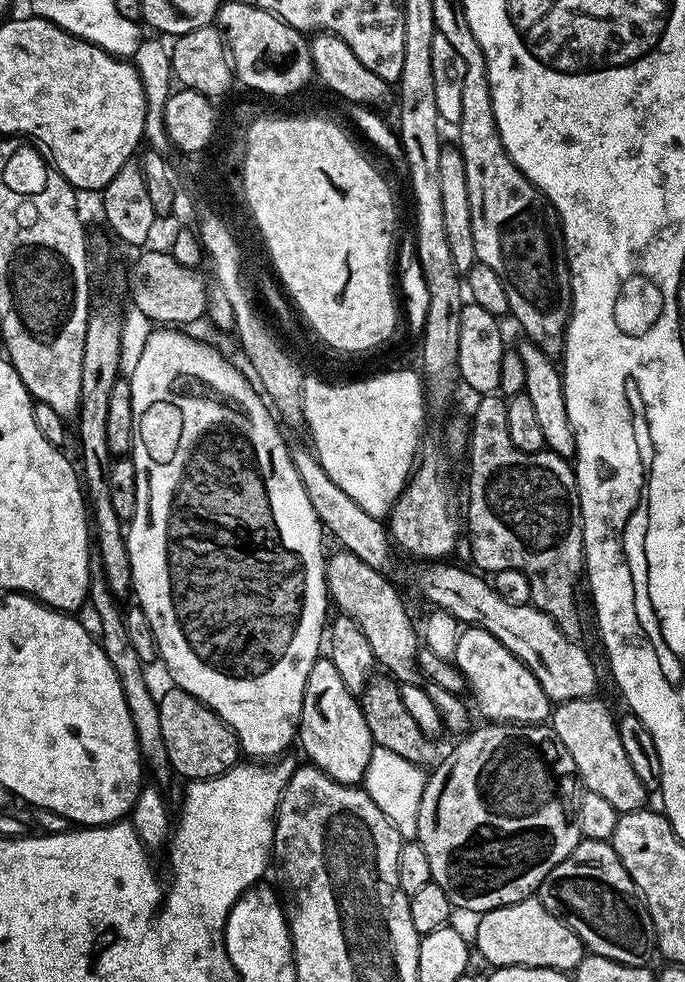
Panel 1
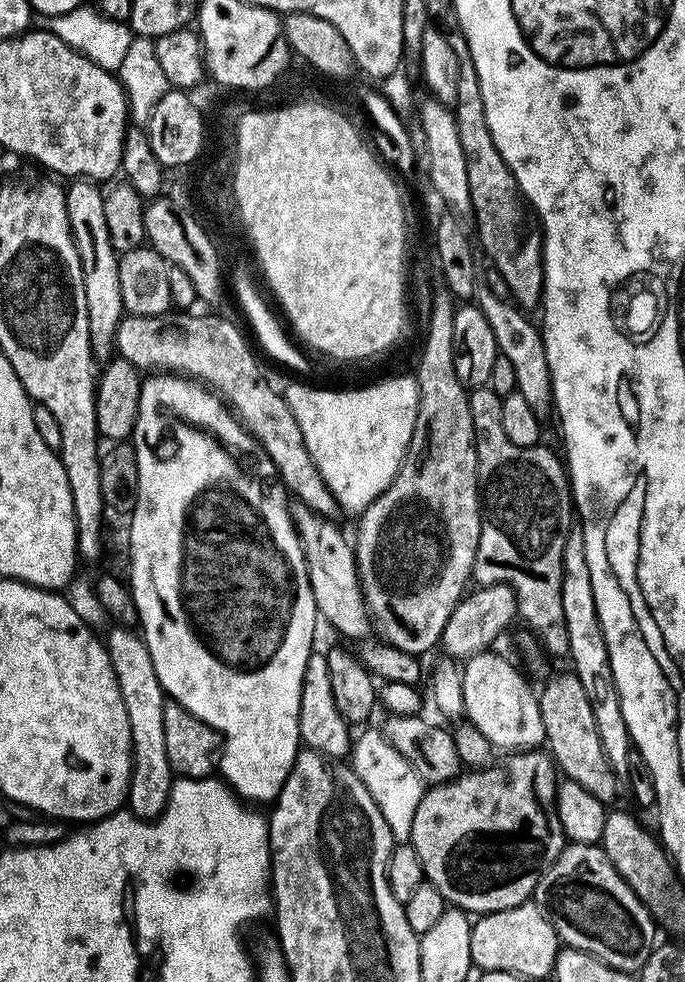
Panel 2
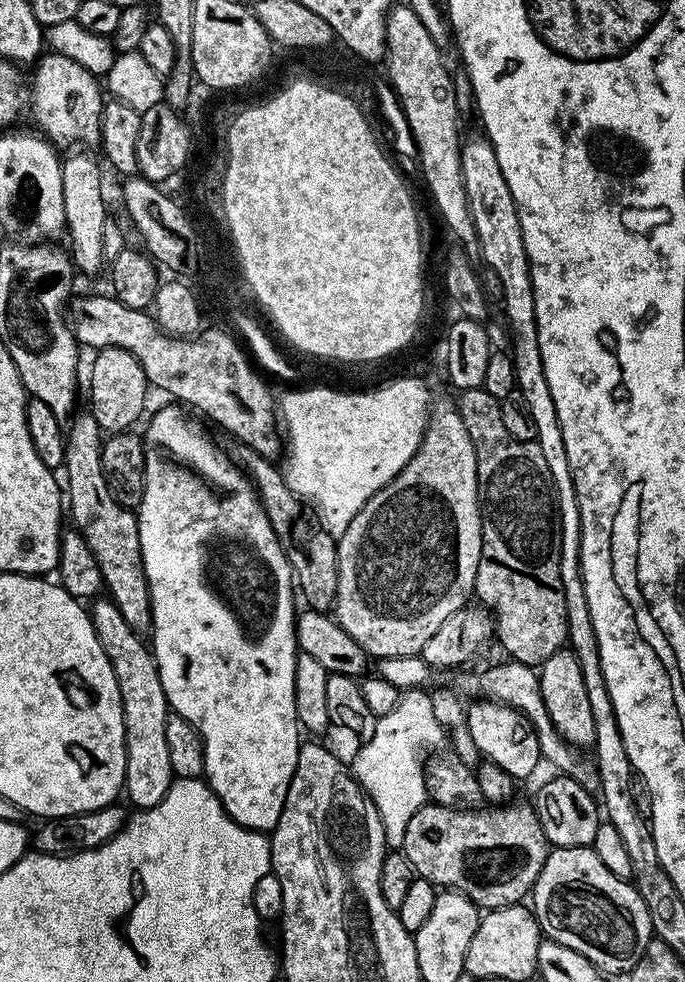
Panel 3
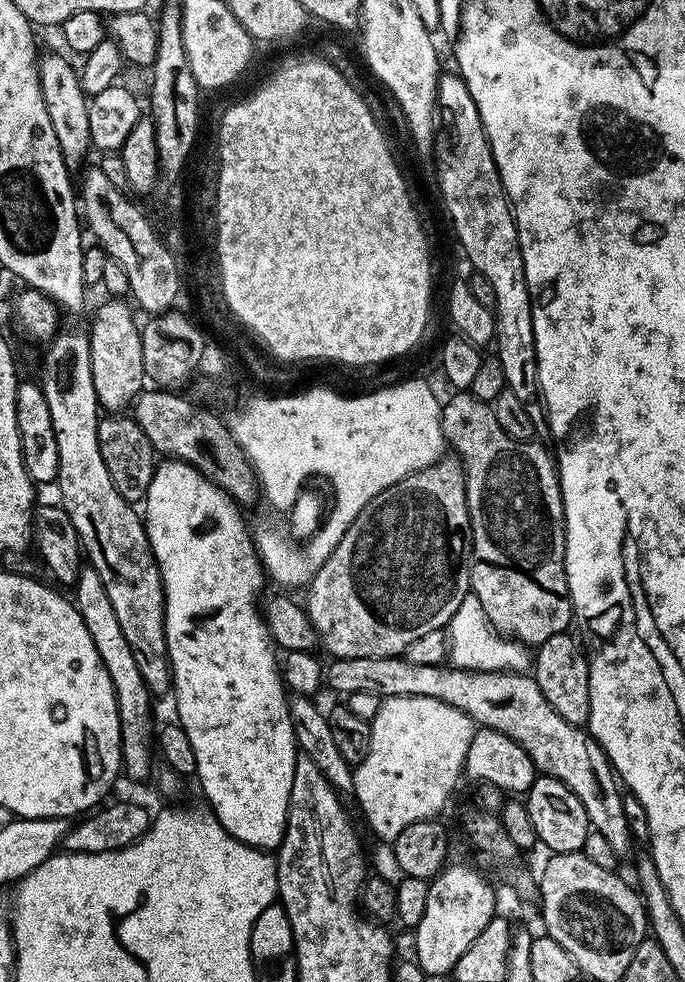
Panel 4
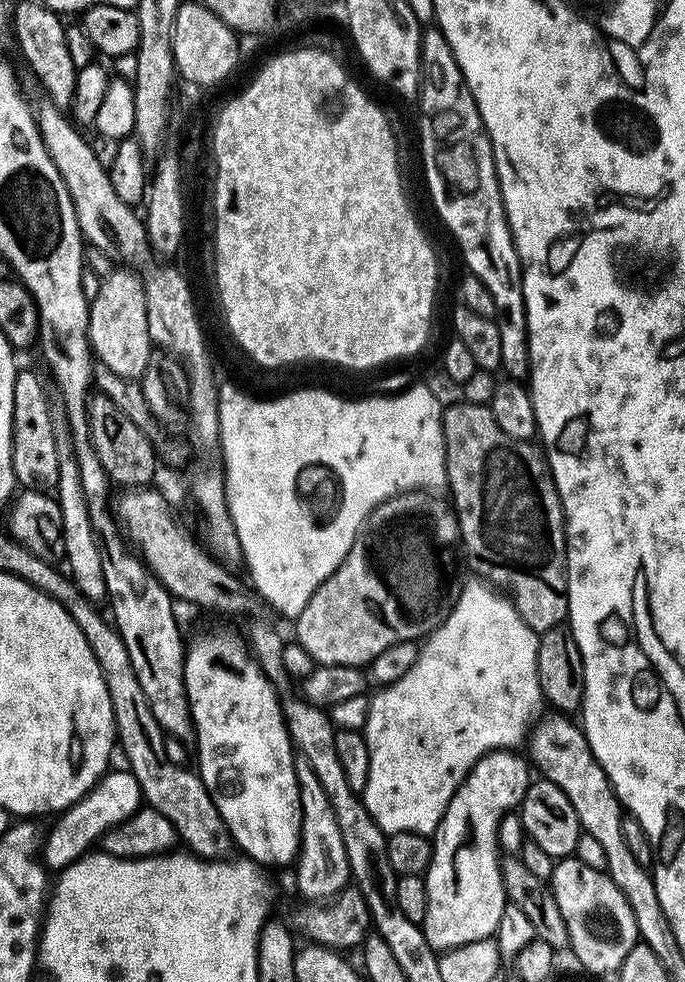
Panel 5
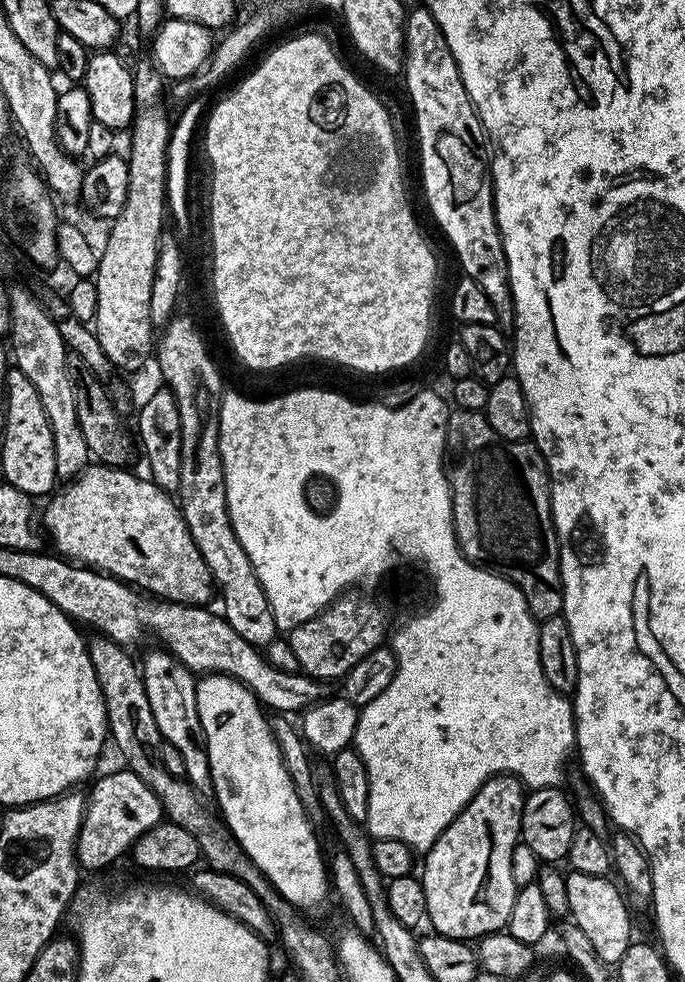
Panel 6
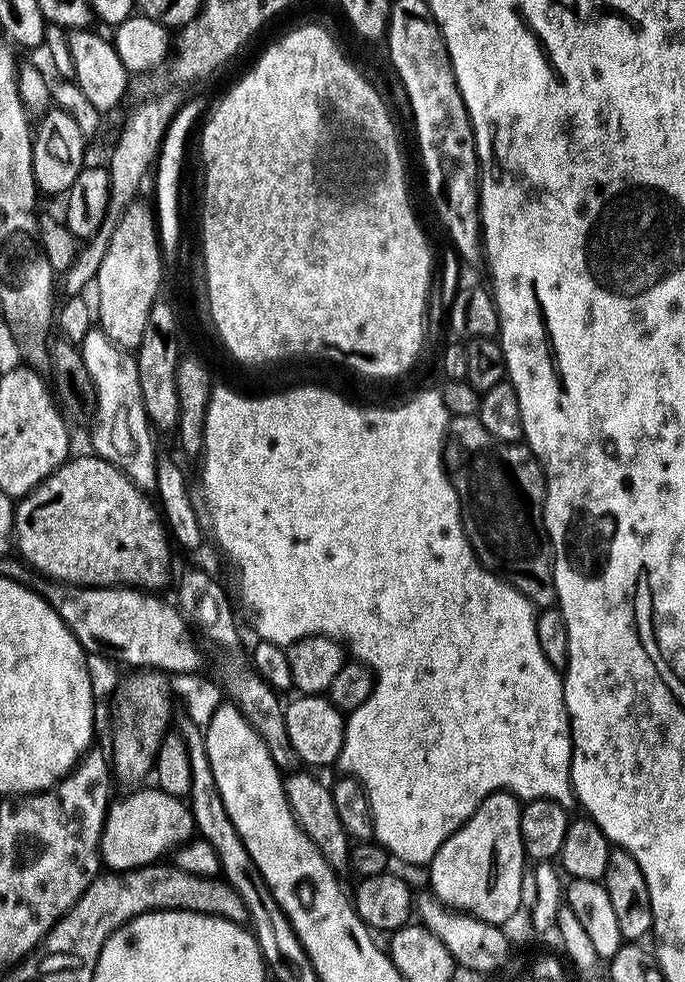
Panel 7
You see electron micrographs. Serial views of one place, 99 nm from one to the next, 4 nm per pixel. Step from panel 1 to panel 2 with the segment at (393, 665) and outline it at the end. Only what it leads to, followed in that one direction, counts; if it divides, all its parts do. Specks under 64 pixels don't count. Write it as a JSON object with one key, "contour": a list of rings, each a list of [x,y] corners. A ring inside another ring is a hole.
{"contour":[[[300,501],[291,506],[291,518],[300,536],[303,556],[306,558],[307,574],[317,615],[324,619],[342,635],[361,642],[371,637],[374,626],[365,606],[364,596],[360,593],[360,577],[356,568],[355,547],[340,532],[329,517],[318,515]]]}

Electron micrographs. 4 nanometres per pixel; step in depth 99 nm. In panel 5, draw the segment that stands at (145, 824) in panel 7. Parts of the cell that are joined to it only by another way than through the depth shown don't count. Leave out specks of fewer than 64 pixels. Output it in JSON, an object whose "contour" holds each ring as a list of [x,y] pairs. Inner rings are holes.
{"contour":[[[127,770],[109,771],[77,804],[71,804],[55,817],[56,825],[49,832],[47,829],[42,840],[44,867],[49,870],[63,870],[76,860],[81,860],[99,845],[100,839],[111,828],[126,822],[126,818],[130,818],[130,814],[137,812],[140,807],[142,797],[138,778],[134,778],[134,774]]]}

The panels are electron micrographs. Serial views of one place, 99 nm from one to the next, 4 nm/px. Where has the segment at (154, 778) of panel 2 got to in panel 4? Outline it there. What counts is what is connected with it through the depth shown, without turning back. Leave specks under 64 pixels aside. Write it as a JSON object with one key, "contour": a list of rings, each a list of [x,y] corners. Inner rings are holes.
{"contour":[[[91,566],[81,567],[74,585],[74,603],[78,614],[82,614],[82,622],[86,622],[86,630],[94,638],[94,646],[110,674],[110,682],[116,691],[116,705],[120,715],[120,759],[122,772],[132,780],[144,780],[152,772],[152,752],[154,756],[154,728],[152,732],[152,700],[153,693],[142,678],[142,670],[138,670],[138,662],[134,660],[134,650],[130,650],[130,642],[126,642],[126,634],[122,634],[122,626],[118,626],[118,617],[114,615],[114,605],[106,594],[106,586],[102,586],[102,578],[98,578],[98,570]]]}

